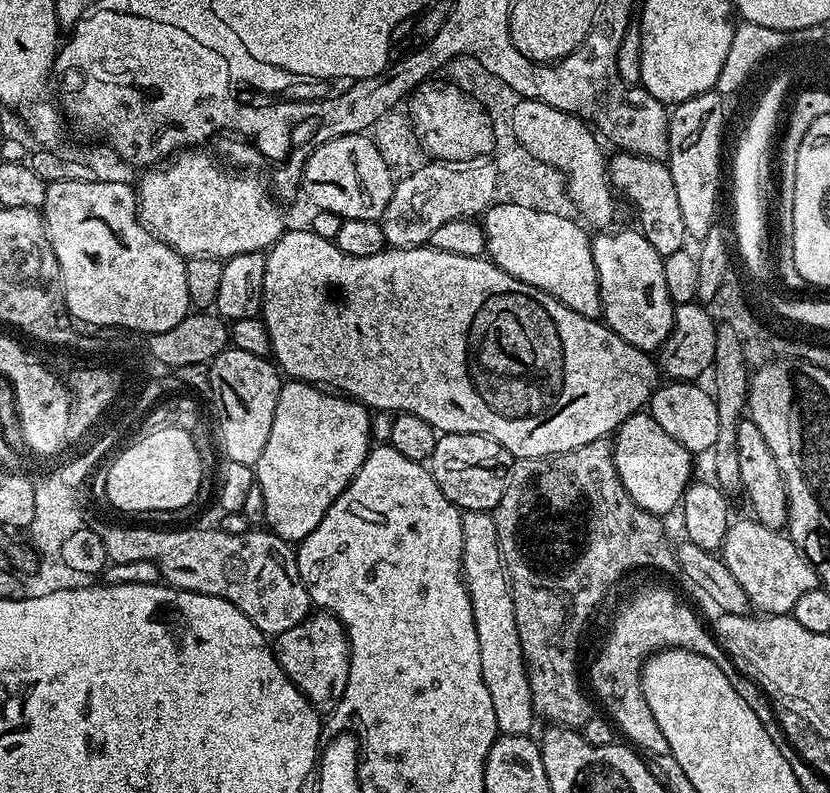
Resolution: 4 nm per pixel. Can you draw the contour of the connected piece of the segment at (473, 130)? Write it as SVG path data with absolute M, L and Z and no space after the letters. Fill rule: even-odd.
M429 78L419 84L407 97L406 111L418 142L433 161L449 164L476 162L494 149L495 142L488 136L488 120L484 120L484 112L480 112L468 96L460 96L447 79Z

